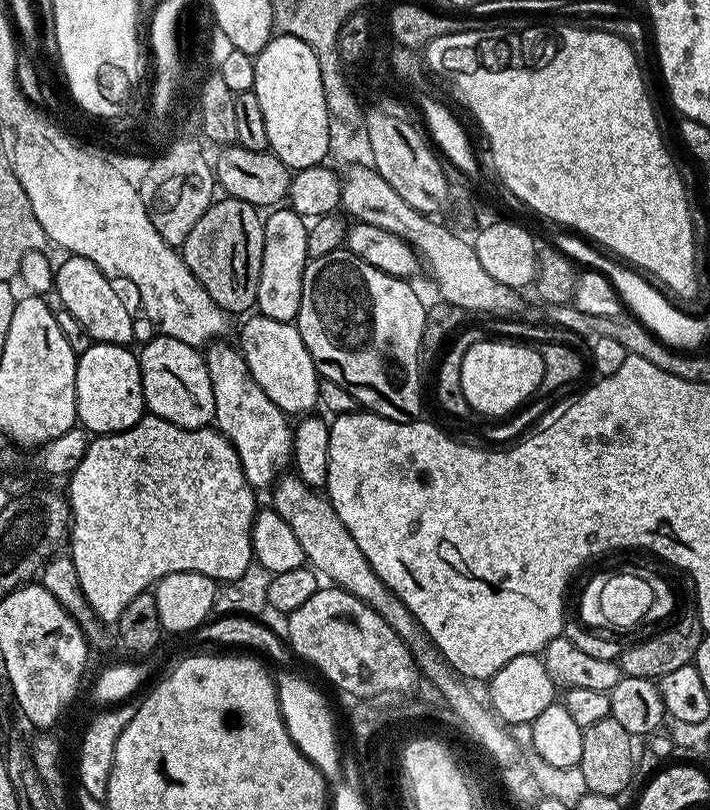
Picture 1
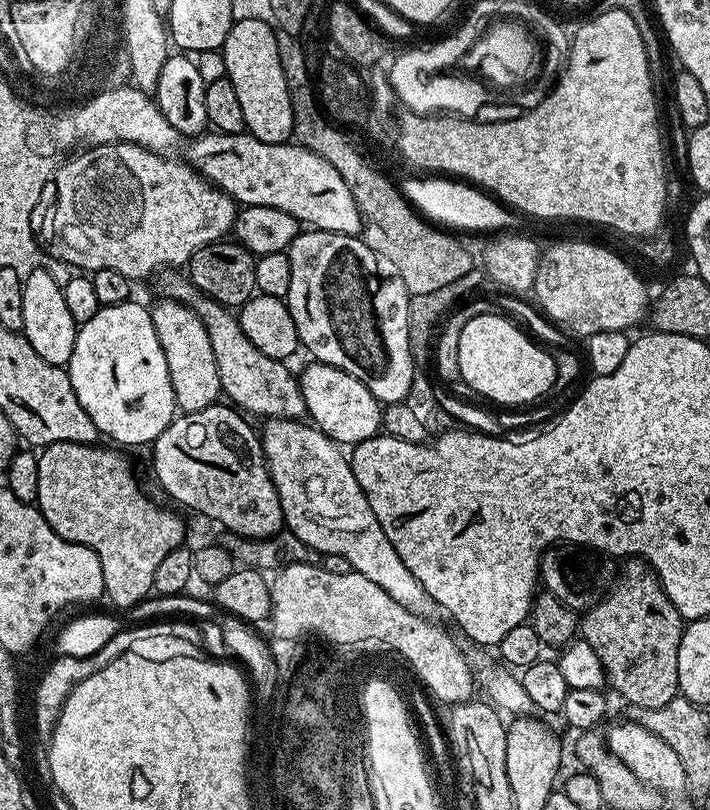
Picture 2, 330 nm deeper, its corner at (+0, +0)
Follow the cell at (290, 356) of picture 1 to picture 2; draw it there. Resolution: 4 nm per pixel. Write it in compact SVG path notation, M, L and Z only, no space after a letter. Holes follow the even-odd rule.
M308 362L304 373L299 373L298 383L304 399L307 419L341 446L355 446L381 431L380 401L346 370L338 370L329 364Z

